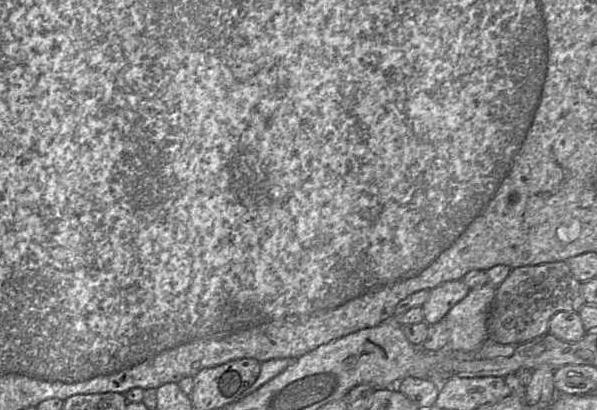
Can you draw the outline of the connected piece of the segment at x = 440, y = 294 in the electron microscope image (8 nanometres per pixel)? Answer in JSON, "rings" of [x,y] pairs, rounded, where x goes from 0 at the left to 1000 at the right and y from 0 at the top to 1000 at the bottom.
{"rings":[[[774,680],[747,685],[720,707],[709,739],[710,785],[727,793],[737,785],[750,759],[787,710]]]}

